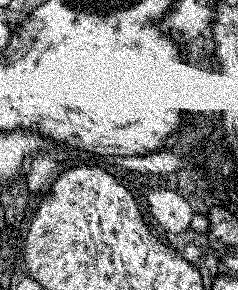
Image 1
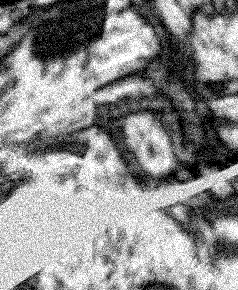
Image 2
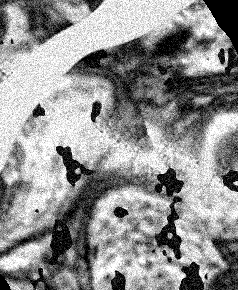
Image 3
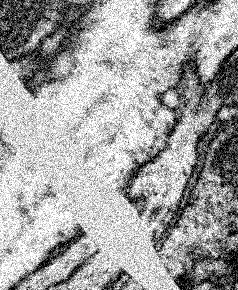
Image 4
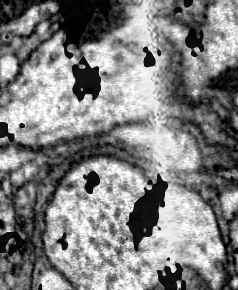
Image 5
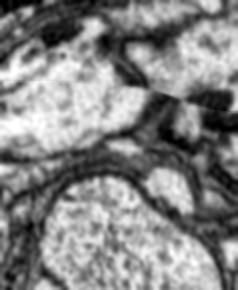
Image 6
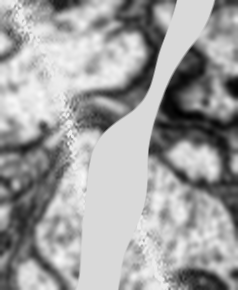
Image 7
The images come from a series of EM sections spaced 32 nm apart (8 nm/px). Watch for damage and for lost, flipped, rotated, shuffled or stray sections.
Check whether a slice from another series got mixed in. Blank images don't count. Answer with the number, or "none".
4

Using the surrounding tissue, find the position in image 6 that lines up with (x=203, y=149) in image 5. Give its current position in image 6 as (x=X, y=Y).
(x=198, y=190)

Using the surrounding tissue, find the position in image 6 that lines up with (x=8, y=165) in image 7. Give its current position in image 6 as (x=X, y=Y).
(x=0, y=178)

